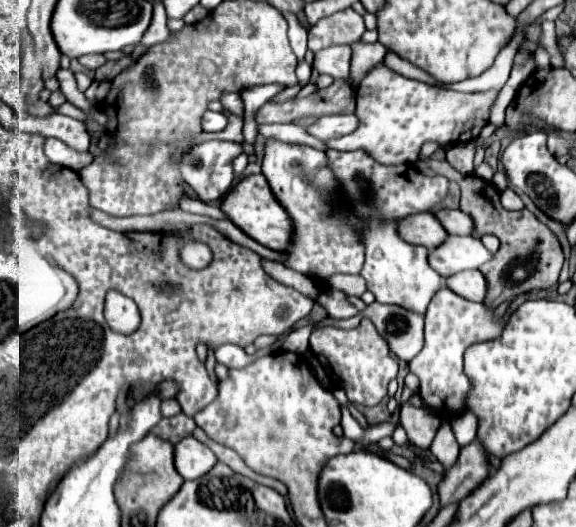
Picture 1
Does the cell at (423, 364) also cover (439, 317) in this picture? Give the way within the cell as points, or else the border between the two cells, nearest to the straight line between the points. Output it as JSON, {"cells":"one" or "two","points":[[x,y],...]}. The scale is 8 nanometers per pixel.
{"cells":"one","points":[[441,331]]}

